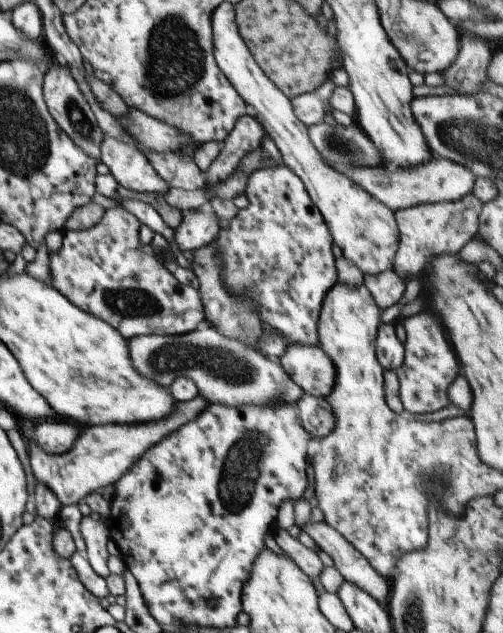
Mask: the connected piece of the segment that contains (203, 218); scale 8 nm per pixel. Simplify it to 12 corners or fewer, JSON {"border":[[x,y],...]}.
{"border":[[204,209],[183,211],[173,240],[195,250],[216,240],[218,216]]}

